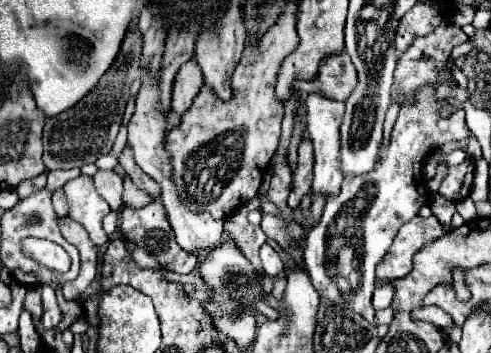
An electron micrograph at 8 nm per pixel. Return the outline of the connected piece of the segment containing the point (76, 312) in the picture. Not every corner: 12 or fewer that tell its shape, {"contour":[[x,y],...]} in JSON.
{"contour":[[61,288],[56,296],[63,312],[57,331],[63,332],[82,317],[83,308],[76,300],[67,301]]}

